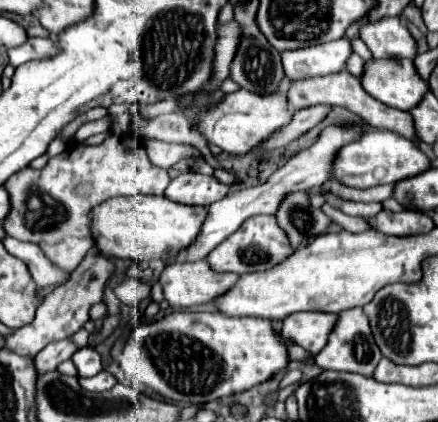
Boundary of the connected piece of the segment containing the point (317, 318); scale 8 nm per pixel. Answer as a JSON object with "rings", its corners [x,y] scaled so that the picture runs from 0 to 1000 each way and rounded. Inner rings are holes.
{"rings":[[[676,739],[648,758],[644,791],[712,839],[726,839],[744,820],[744,801],[753,796],[753,777],[763,777],[763,758],[772,758],[772,744]]]}

